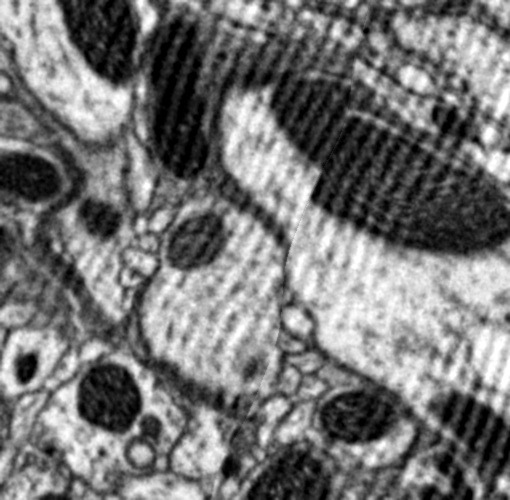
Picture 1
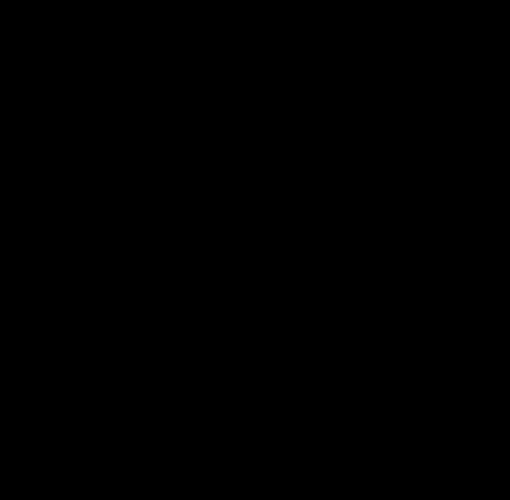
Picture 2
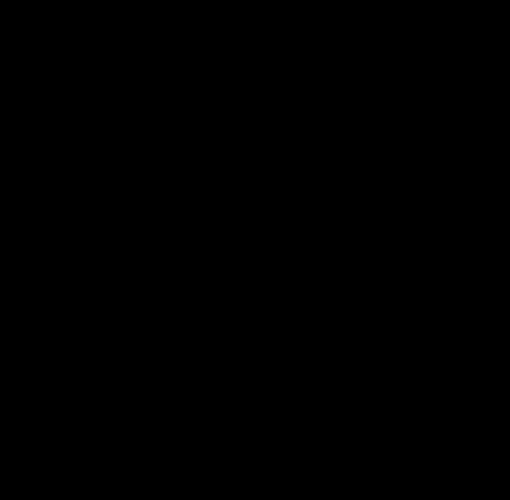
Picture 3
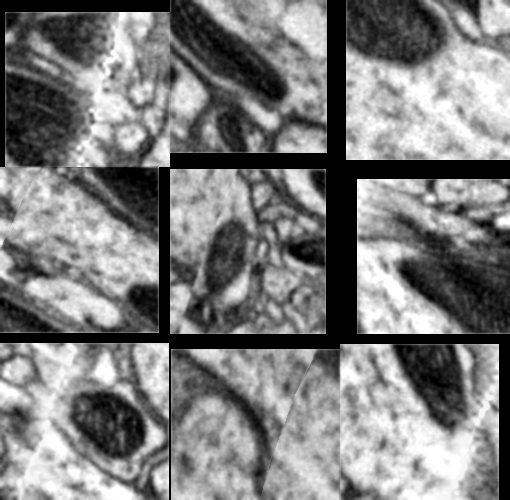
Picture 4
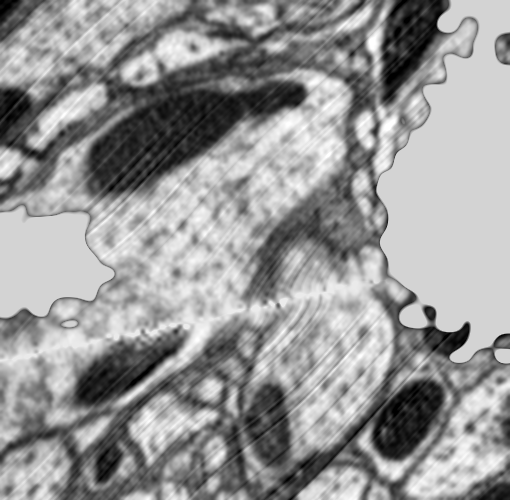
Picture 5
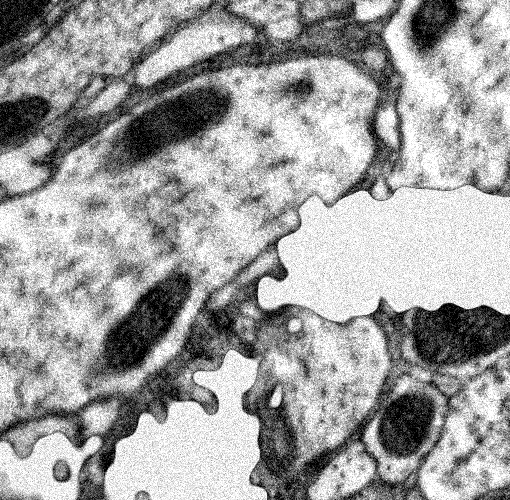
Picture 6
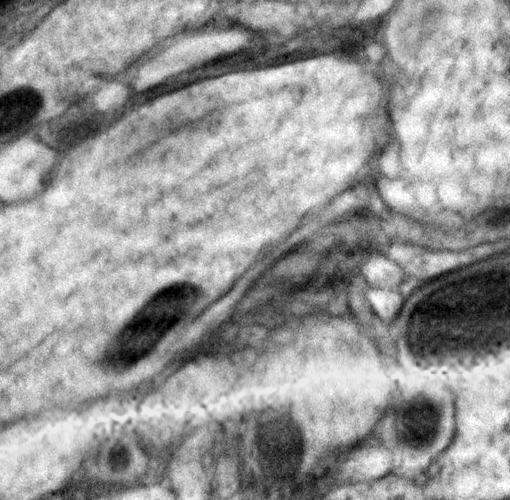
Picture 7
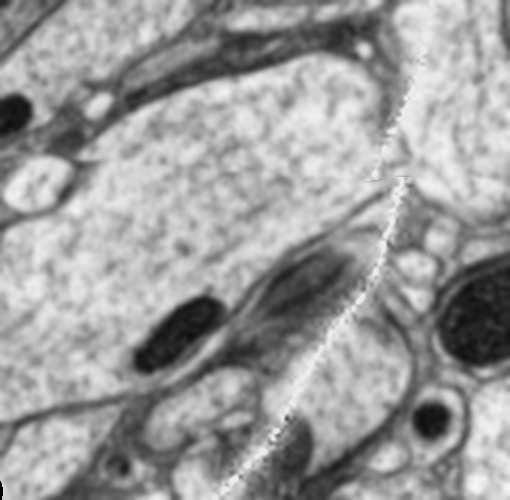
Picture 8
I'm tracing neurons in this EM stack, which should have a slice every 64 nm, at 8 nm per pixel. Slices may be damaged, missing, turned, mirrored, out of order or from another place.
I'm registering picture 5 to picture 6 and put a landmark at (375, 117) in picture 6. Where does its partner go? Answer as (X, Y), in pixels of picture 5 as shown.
(362, 119)

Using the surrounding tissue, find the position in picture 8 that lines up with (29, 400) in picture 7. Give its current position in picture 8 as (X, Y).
(41, 403)

